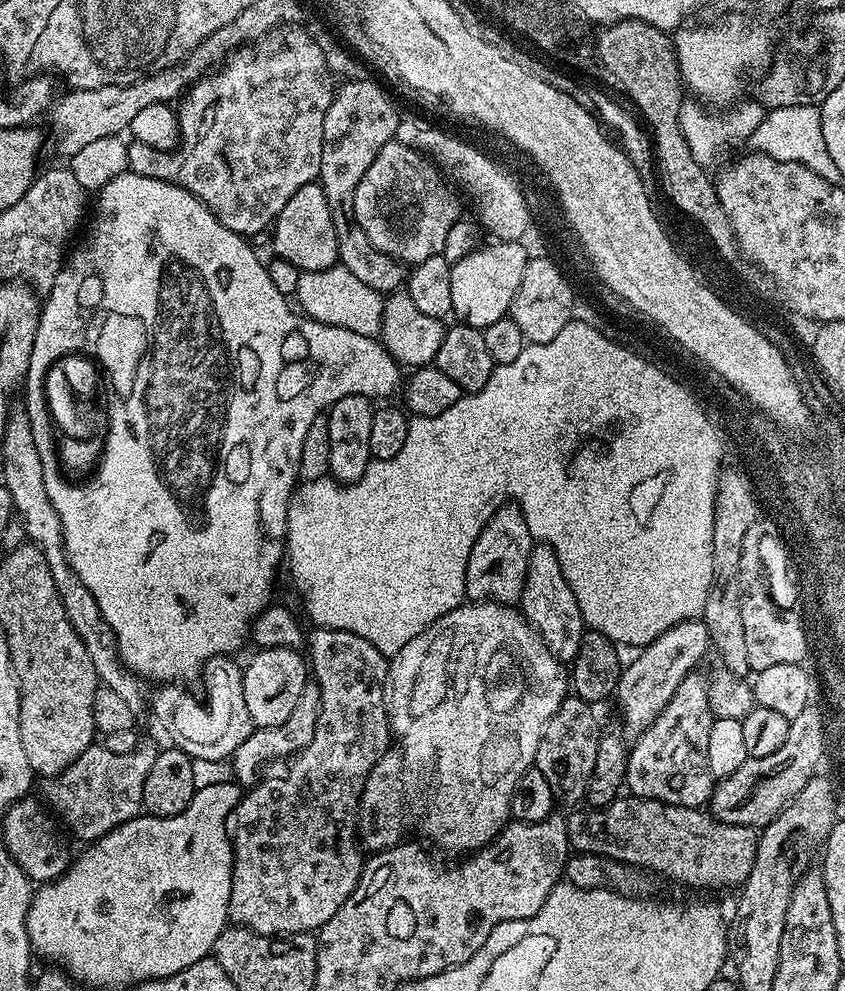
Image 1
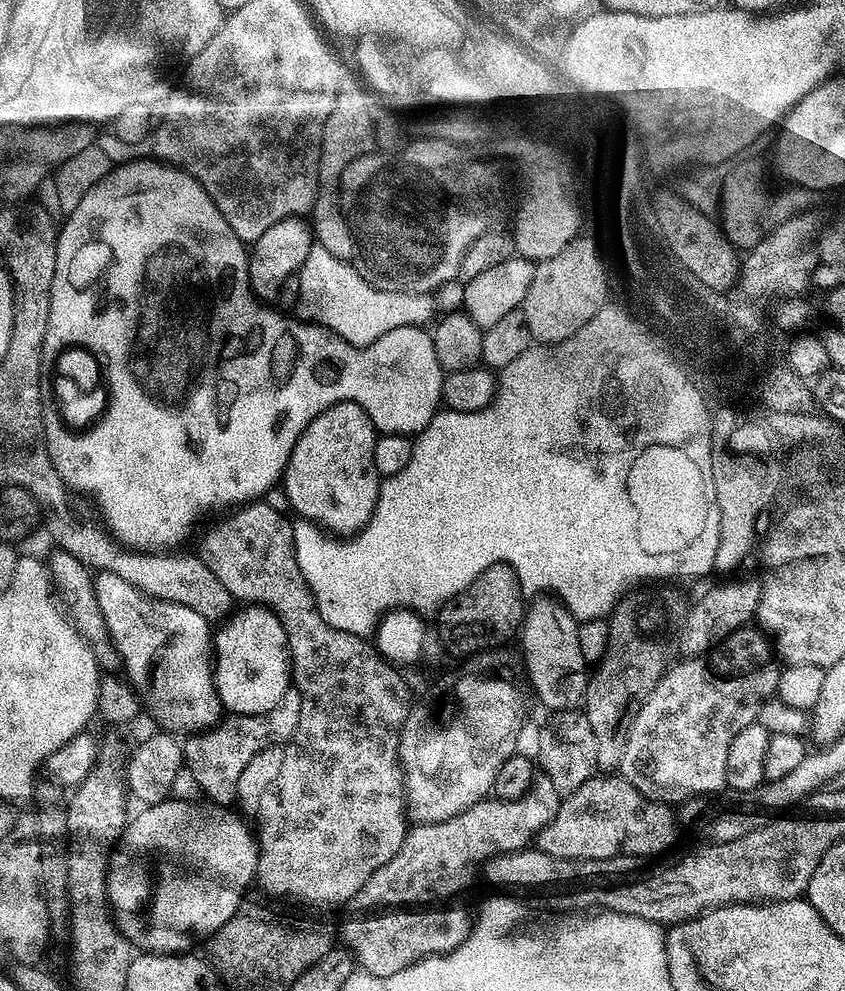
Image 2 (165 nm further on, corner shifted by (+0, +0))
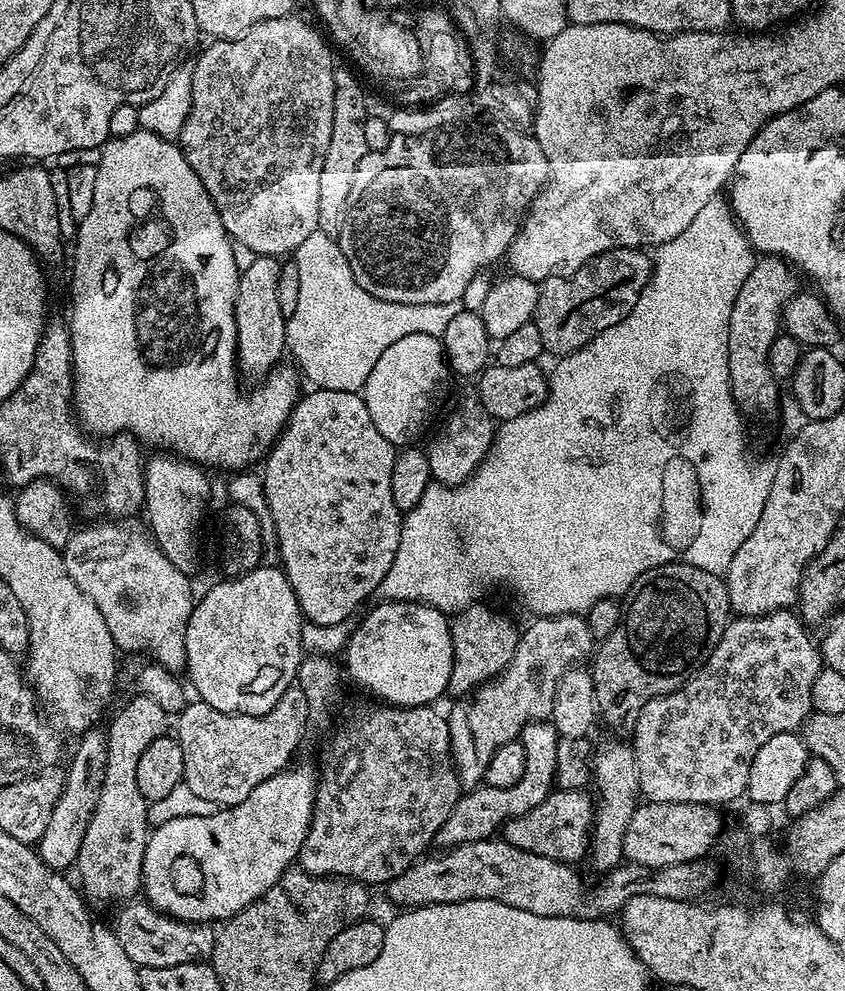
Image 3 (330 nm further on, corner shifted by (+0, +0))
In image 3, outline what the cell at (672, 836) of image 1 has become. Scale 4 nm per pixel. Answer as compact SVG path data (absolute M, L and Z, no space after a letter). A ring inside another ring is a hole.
M554 790L534 810L526 810L518 818L508 820L502 829L502 839L518 850L530 850L530 854L542 854L542 858L554 858L564 864L575 865L585 859L592 835L594 800L587 791Z

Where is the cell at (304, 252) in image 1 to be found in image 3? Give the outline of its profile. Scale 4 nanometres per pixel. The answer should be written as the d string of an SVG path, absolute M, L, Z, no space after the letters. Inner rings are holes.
M257 256L250 266L242 269L236 295L236 363L241 377L249 376L252 382L260 382L267 377L273 368L281 363L280 355L285 355L286 341L284 339L284 325L286 317L278 306L278 274L281 261L275 256Z

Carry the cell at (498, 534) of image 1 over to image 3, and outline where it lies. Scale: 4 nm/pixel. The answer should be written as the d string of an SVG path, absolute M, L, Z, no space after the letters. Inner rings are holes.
M484 602L474 603L466 610L455 613L450 623L454 662L450 670L448 692L454 694L453 697L464 698L475 692L480 685L495 680L501 672L508 669L508 664L514 658L514 650L520 641L520 632L512 625L510 617L487 608Z

